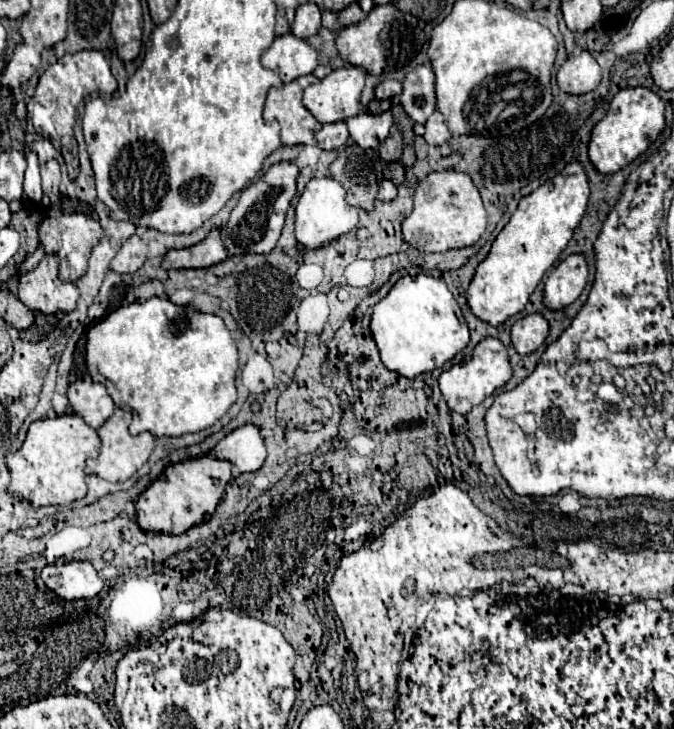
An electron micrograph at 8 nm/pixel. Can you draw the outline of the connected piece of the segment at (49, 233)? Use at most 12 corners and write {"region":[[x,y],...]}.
{"region":[[48,209],[40,243],[60,259],[62,281],[88,269],[104,237],[98,221]]}

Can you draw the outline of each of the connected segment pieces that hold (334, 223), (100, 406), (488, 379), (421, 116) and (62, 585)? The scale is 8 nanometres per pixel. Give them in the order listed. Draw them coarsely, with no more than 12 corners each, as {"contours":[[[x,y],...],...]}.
{"contours":[[[332,177],[296,203],[296,239],[322,247],[356,229],[358,209]],[[102,383],[68,387],[76,415],[98,429],[116,405]],[[486,337],[442,371],[450,411],[466,415],[512,377],[504,345]],[[430,65],[404,79],[400,103],[412,121],[424,123],[436,109]],[[88,561],[46,565],[60,599],[92,599],[104,587]]]}

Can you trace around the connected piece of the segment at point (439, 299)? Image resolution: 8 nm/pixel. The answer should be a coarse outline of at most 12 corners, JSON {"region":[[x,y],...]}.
{"region":[[400,277],[370,331],[386,369],[416,377],[470,341],[442,279]]}

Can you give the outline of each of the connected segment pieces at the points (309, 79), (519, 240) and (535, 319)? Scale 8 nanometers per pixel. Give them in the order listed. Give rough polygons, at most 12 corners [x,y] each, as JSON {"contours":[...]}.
{"contours":[[[313,74],[272,87],[264,121],[278,121],[284,145],[316,145],[322,125],[302,105]],[[566,165],[522,197],[466,289],[478,319],[526,307],[586,211]],[[542,315],[512,325],[512,345],[520,355],[536,351],[548,337]]]}

